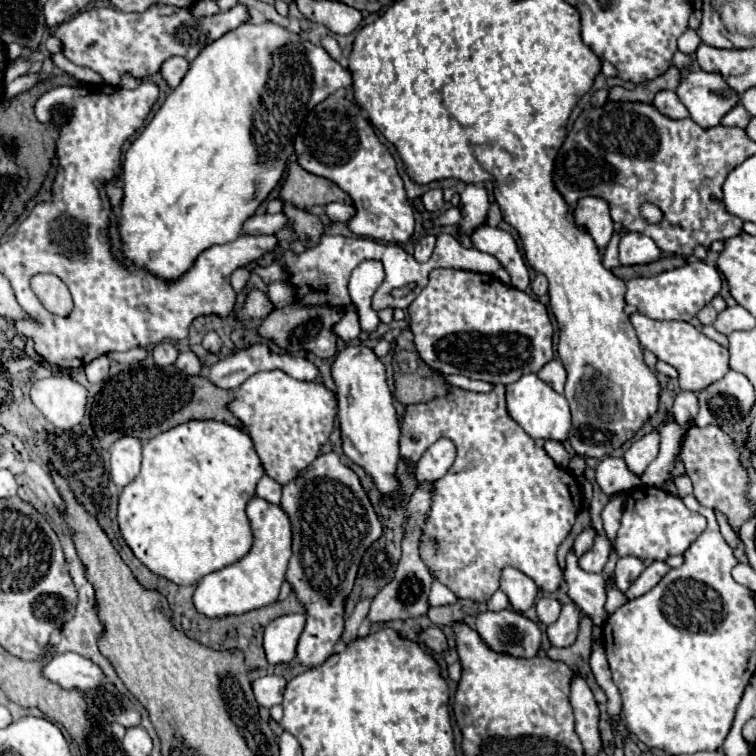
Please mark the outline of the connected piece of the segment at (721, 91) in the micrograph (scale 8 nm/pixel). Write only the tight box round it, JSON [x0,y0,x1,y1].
[676,70,738,128]

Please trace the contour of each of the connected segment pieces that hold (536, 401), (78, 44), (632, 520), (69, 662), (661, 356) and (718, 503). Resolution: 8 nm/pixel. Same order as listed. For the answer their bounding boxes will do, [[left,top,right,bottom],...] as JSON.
[[506,374,570,442],[54,4,248,86],[616,486,706,562],[42,652,106,692],[630,312,728,392],[682,426,752,530]]

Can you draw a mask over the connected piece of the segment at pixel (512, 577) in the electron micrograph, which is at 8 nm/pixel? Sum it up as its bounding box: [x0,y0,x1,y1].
[500,568,538,614]

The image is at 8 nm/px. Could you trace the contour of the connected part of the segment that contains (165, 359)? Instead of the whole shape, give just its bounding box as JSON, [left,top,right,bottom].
[152,342,178,366]

